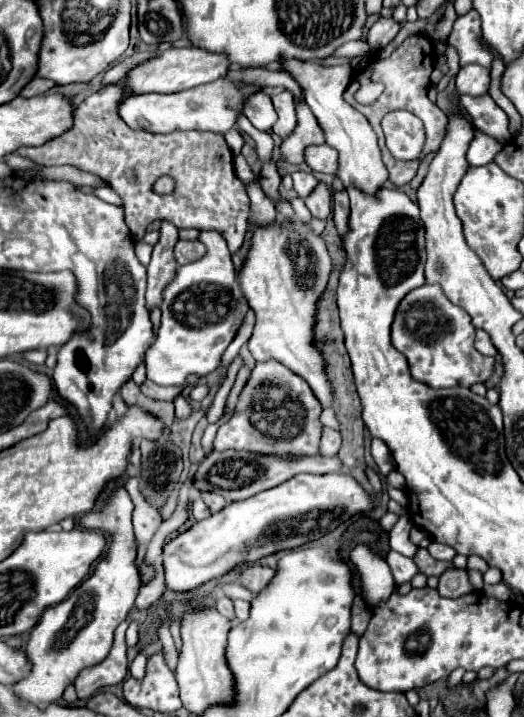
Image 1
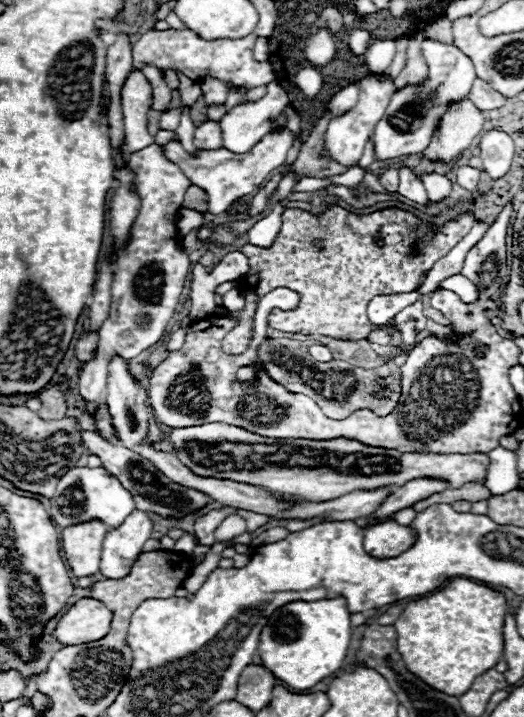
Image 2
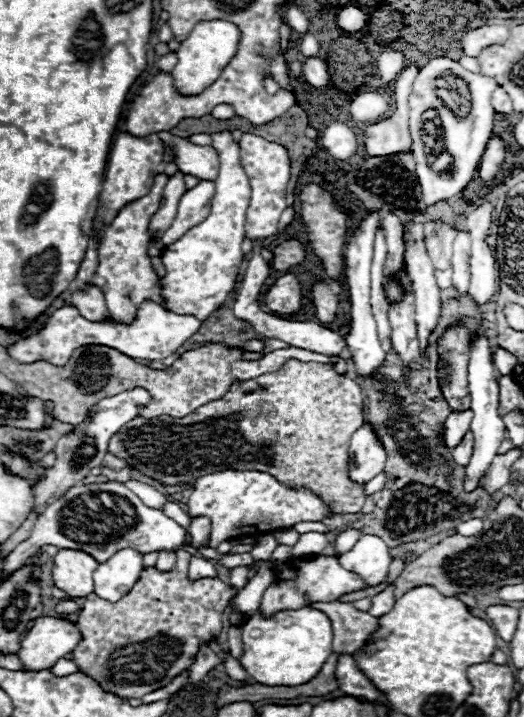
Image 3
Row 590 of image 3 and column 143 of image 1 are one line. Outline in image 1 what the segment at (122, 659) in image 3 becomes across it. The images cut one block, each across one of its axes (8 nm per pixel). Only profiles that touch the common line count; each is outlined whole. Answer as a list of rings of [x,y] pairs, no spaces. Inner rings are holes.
[[[118,84],[100,88],[76,106],[72,130],[36,148],[22,146],[18,154],[42,166],[70,164],[98,174],[124,200],[126,224],[136,240],[144,236],[146,226],[154,220],[168,220],[176,228],[216,230],[228,242],[230,252],[236,254],[244,244],[248,228],[248,194],[244,182],[234,174],[232,150],[224,134],[198,130],[152,134],[146,130],[132,130],[118,114],[126,96],[130,96],[130,90]],[[160,176],[172,176],[176,180],[170,194],[154,192],[154,182]]]

